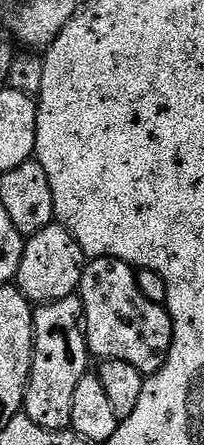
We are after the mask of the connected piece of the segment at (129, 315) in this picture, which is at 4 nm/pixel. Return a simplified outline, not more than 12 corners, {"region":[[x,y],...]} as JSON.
{"region":[[91,259],[78,297],[89,355],[156,374],[174,328],[133,266]]}

